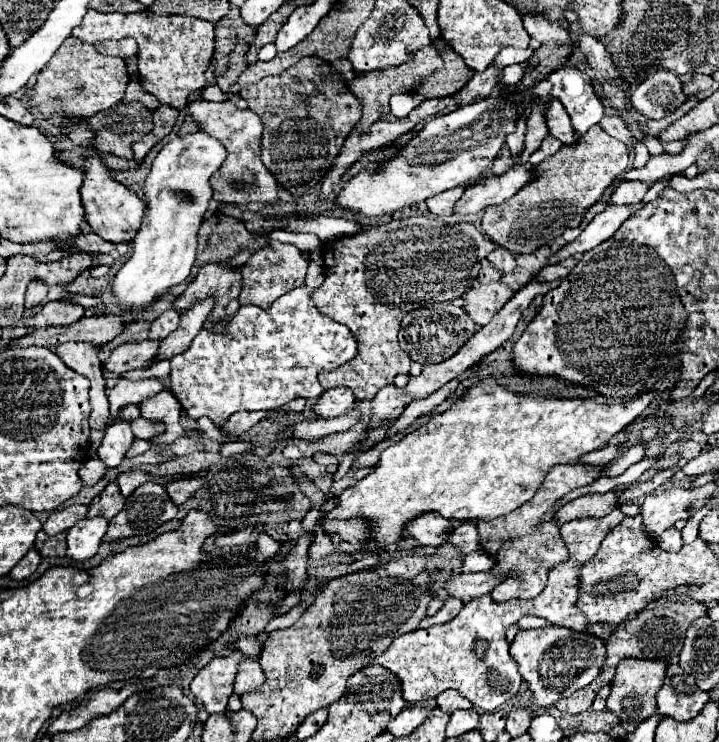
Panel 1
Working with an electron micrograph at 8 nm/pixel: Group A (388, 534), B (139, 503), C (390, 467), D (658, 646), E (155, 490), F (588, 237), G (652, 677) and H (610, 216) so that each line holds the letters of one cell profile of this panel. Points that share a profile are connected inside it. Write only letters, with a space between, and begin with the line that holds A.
A C
B E
D
F H
G

